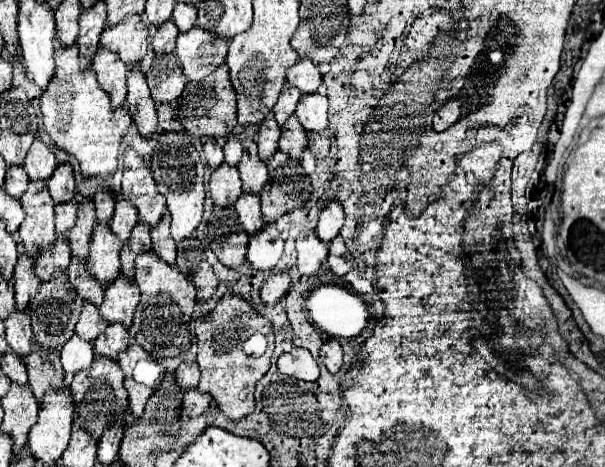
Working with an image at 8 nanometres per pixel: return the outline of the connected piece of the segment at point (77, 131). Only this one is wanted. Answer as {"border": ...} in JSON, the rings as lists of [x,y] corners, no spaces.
{"border":[[[55,40],[55,64],[57,64],[57,72],[55,72],[55,80],[51,80],[51,88],[47,88],[47,92],[43,92],[43,96],[41,96],[41,112],[43,112],[45,132],[51,136],[55,148],[63,150],[65,154],[73,156],[79,162],[81,176],[85,180],[89,180],[89,178],[107,180],[117,170],[119,146],[123,142],[123,136],[125,136],[127,128],[131,126],[131,116],[129,116],[129,112],[125,108],[117,108],[117,110],[111,108],[109,96],[99,88],[99,84],[95,80],[95,72],[91,68],[87,68],[85,72],[79,70],[79,58],[77,58],[77,54],[79,54],[79,50],[75,48],[75,44],[71,48],[63,48]]]}

